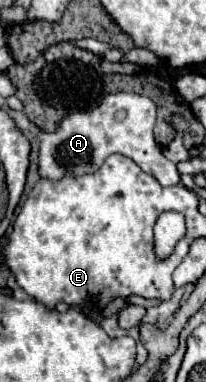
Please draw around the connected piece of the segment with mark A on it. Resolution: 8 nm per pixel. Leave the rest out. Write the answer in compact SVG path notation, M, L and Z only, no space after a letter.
M110 94L98 108L88 112L72 112L60 124L56 132L40 132L40 176L50 180L60 180L62 176L82 176L96 172L104 160L118 152L132 158L146 174L154 176L162 186L180 184L180 174L176 164L170 162L158 142L154 140L154 122L156 122L156 104L138 94Z

